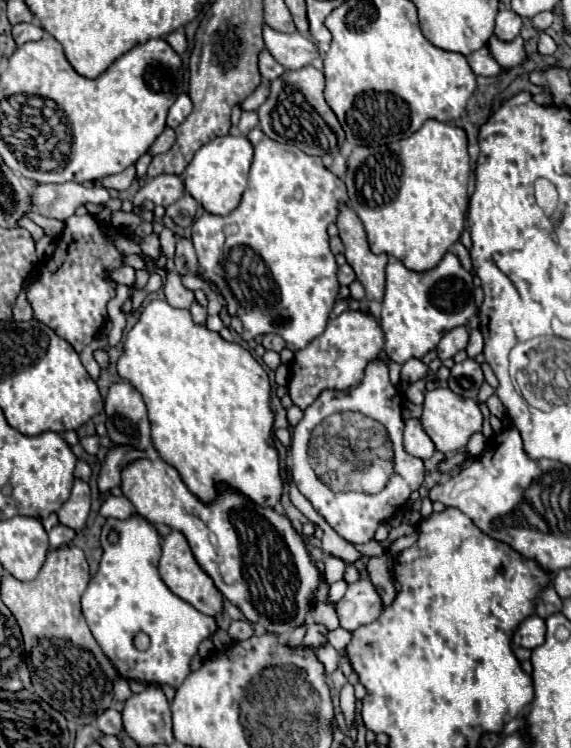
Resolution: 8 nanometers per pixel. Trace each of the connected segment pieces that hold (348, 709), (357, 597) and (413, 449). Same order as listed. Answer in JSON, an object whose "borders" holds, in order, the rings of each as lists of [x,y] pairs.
{"borders":[[[[350,684],[345,685],[340,692],[340,707],[348,728],[351,727],[351,724],[355,719],[356,702],[354,687]]],[[[363,576],[359,582],[349,584],[345,596],[337,602],[335,610],[339,616],[341,628],[353,632],[363,624],[375,622],[383,612],[383,602],[375,586],[371,584],[371,580]]],[[[417,418],[405,422],[405,450],[421,460],[431,458],[435,452],[435,444],[431,442],[431,438],[427,438],[427,434],[423,434]]]]}

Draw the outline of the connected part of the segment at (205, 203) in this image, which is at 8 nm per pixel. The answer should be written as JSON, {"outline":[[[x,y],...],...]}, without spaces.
{"outline":[[[227,134],[211,140],[209,144],[199,148],[199,154],[195,154],[189,166],[185,168],[183,174],[185,192],[193,196],[197,204],[203,206],[203,210],[207,210],[209,214],[227,216],[237,208],[241,194],[247,188],[251,158],[253,158],[253,146],[245,136]]]}

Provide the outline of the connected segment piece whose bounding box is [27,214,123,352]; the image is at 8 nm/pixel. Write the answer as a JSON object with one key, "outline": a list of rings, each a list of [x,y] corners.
{"outline":[[[87,214],[87,216],[71,216],[65,222],[65,236],[73,236],[73,244],[67,248],[65,260],[63,264],[53,270],[51,266],[43,264],[39,268],[37,276],[27,278],[27,298],[33,306],[33,318],[37,318],[39,322],[51,326],[63,340],[67,340],[77,352],[81,352],[99,332],[99,328],[103,326],[105,318],[107,318],[107,302],[115,296],[115,282],[109,278],[109,272],[113,268],[121,266],[121,254],[117,252],[117,248],[113,246],[113,242],[109,238],[103,236],[99,222],[95,220],[95,216]]]}

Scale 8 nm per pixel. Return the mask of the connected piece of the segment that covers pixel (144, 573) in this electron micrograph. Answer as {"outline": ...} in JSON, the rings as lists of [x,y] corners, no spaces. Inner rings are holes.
{"outline":[[[109,518],[103,526],[101,546],[103,558],[99,572],[81,598],[83,616],[97,644],[103,648],[121,678],[179,688],[189,674],[189,664],[197,654],[199,644],[217,630],[215,618],[195,610],[189,602],[181,600],[165,586],[157,570],[159,534],[145,518]],[[111,530],[119,536],[115,544],[107,540]],[[137,632],[145,632],[151,638],[149,648],[143,652],[135,648]]]}

